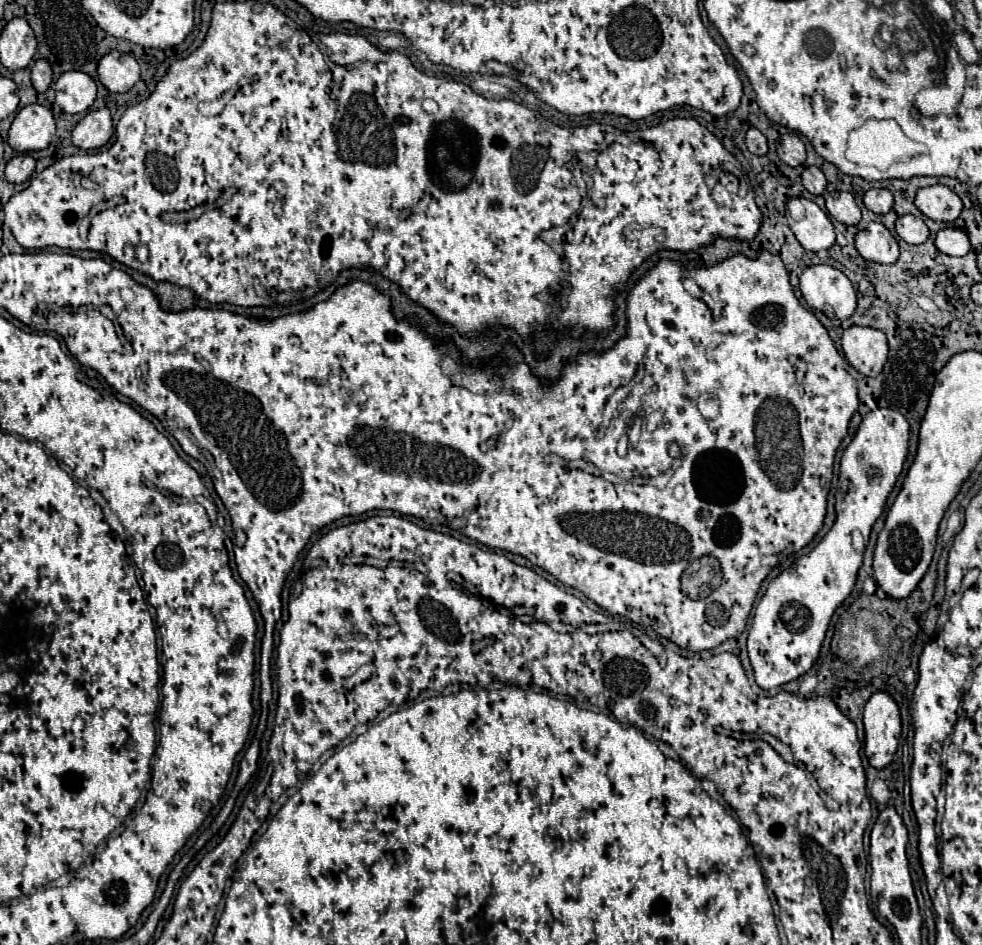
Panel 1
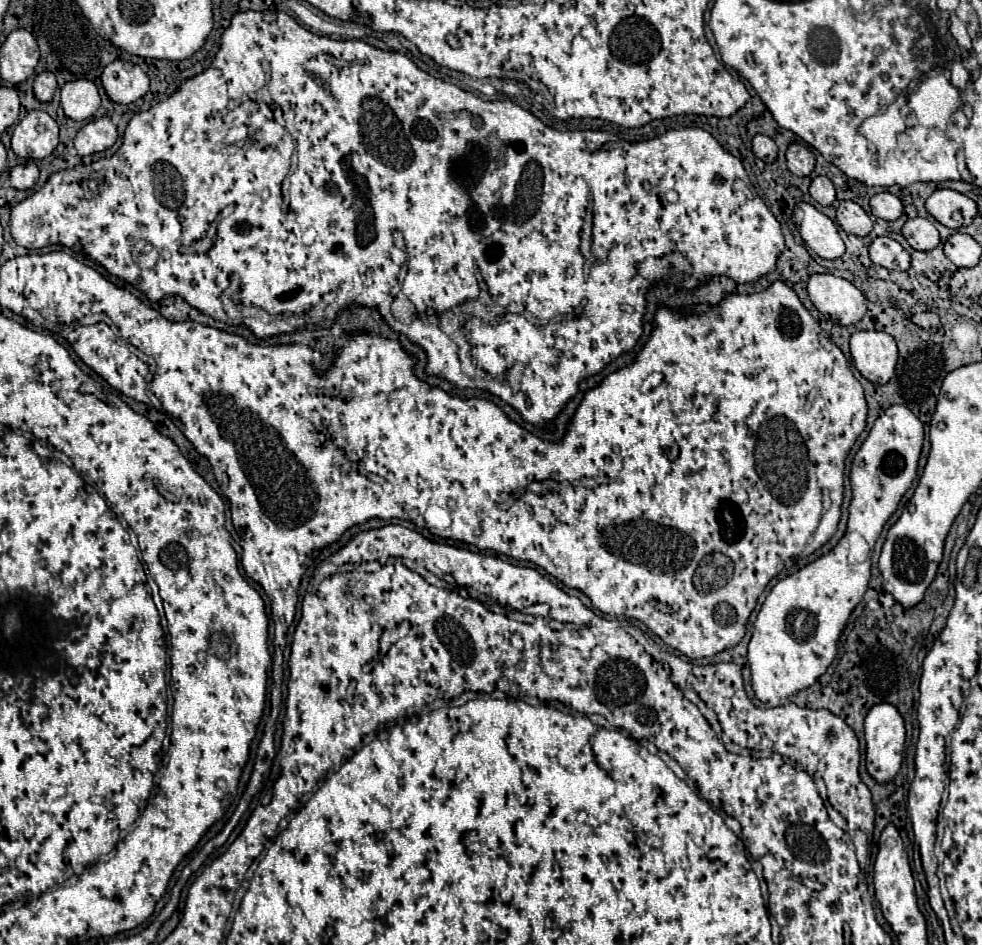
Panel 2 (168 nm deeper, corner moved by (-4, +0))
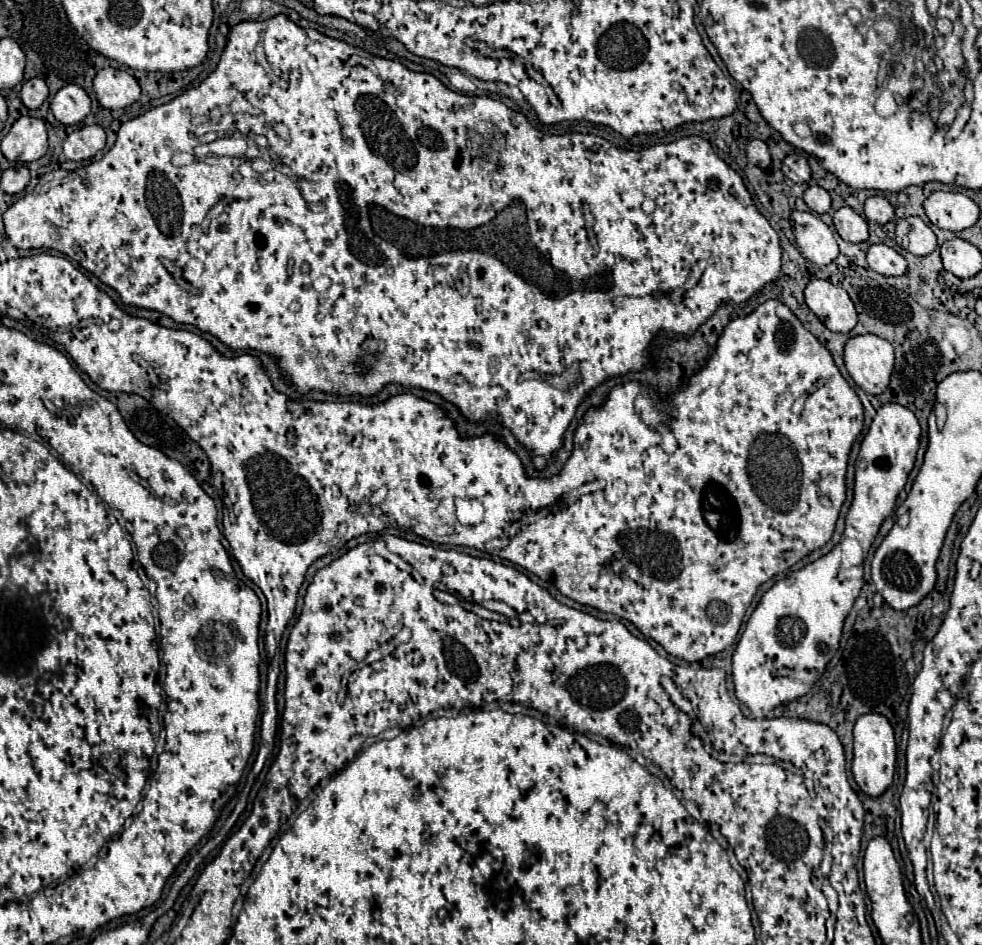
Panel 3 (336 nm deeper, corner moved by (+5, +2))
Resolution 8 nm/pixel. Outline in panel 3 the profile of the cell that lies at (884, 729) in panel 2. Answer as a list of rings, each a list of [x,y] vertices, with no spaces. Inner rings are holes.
[[[869,712],[857,718],[855,722],[855,758],[853,758],[853,778],[859,788],[869,796],[879,796],[893,782],[895,774],[895,736],[889,720],[883,714]]]

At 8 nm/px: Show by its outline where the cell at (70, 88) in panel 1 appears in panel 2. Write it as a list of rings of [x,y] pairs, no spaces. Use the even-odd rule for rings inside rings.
[[[74,80],[62,86],[60,90],[60,106],[64,114],[72,120],[88,120],[100,106],[98,88],[90,80]]]

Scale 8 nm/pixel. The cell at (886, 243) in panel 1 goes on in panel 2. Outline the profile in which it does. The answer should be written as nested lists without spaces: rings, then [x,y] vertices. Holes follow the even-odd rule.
[[[878,236],[870,246],[870,260],[888,270],[908,270],[910,254],[892,238]]]

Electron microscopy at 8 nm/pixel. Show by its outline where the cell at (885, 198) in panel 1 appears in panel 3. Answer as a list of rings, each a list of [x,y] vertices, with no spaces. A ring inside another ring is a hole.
[[[871,196],[865,200],[865,216],[869,222],[887,224],[889,220],[893,220],[895,212],[885,196]]]

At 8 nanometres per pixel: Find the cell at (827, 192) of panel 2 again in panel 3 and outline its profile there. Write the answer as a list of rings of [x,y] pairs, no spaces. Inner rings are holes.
[[[811,184],[811,186],[805,190],[803,200],[805,200],[805,204],[807,204],[811,210],[815,210],[817,214],[823,214],[823,212],[827,212],[827,210],[831,208],[831,196],[829,196],[829,192],[827,192],[825,188],[817,186],[817,184]]]

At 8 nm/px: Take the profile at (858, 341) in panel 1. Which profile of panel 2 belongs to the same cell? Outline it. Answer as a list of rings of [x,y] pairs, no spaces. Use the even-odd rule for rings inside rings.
[[[878,330],[854,332],[850,338],[850,354],[858,372],[872,384],[886,384],[894,376],[898,348],[890,334]]]

